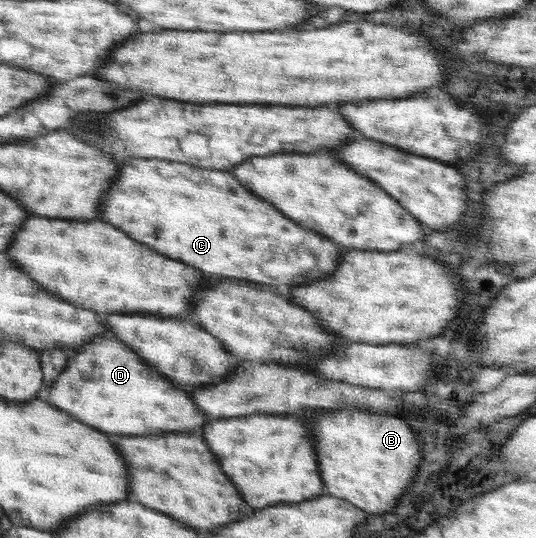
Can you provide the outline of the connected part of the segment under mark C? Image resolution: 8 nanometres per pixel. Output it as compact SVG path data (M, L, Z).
M130 158L127 162L123 162L121 171L118 172L118 177L114 179L114 183L112 183L110 187L111 189L103 198L103 206L100 207L98 220L118 227L120 230L126 232L132 239L144 243L146 246L150 246L150 248L154 248L158 253L186 265L194 266L214 278L238 278L239 280L250 280L251 282L272 285L272 277L268 277L268 275L262 271L262 265L268 263L268 261L272 261L274 255L278 255L278 251L282 251L282 253L284 253L284 251L296 251L296 247L306 247L306 249L310 249L310 252L320 259L320 265L322 265L322 261L324 261L324 275L332 275L334 269L336 269L338 263L340 263L340 251L347 252L357 250L356 248L342 249L340 245L334 245L332 239L326 239L326 237L318 235L318 232L308 230L304 228L304 226L298 227L298 222L294 222L292 218L282 215L282 211L278 211L276 206L272 206L270 202L266 202L264 199L257 197L254 193L251 193L249 189L244 187L244 184L242 184L236 176L230 174L228 170L207 170L204 168L190 167L190 164L187 163L170 162L162 159Z

